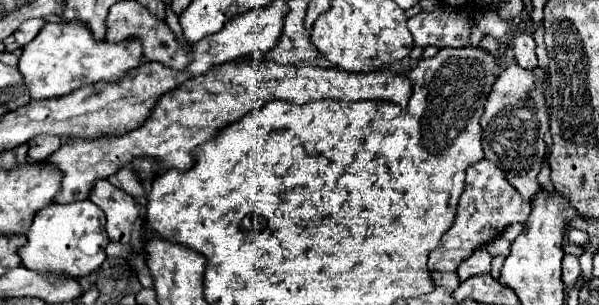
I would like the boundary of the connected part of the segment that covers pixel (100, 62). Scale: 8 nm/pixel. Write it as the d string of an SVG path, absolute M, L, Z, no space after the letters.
M76 20L66 24L46 22L38 36L24 46L18 70L32 98L58 98L96 82L118 82L126 72L138 68L138 64L142 64L140 40L124 40L118 44L94 40L90 28Z

